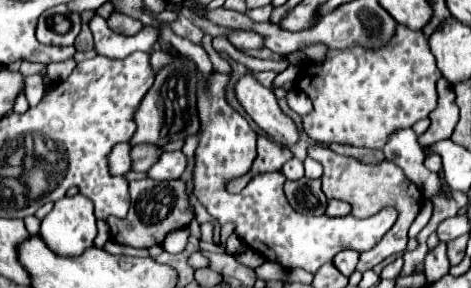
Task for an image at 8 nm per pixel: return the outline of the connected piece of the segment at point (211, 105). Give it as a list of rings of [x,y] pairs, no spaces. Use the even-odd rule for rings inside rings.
[[[215,72],[209,78],[209,90],[203,90],[201,74],[199,74],[199,118],[201,118],[201,138],[197,146],[197,166],[195,166],[195,178],[193,178],[193,194],[203,202],[203,206],[209,210],[209,214],[219,222],[227,224],[233,222],[237,226],[235,234],[253,250],[263,254],[267,260],[281,264],[285,270],[303,268],[307,272],[317,272],[323,264],[331,262],[337,252],[341,250],[357,250],[367,252],[371,250],[385,232],[395,224],[397,210],[391,206],[385,206],[379,210],[379,214],[373,214],[371,218],[355,218],[355,216],[303,216],[295,212],[283,194],[285,176],[281,172],[273,174],[261,174],[255,176],[249,186],[239,194],[227,192],[227,182],[235,180],[251,169],[253,158],[256,157],[256,141],[244,141],[238,143],[237,136],[257,136],[247,120],[237,114],[227,102],[225,102],[225,86],[229,82],[229,74]]]

